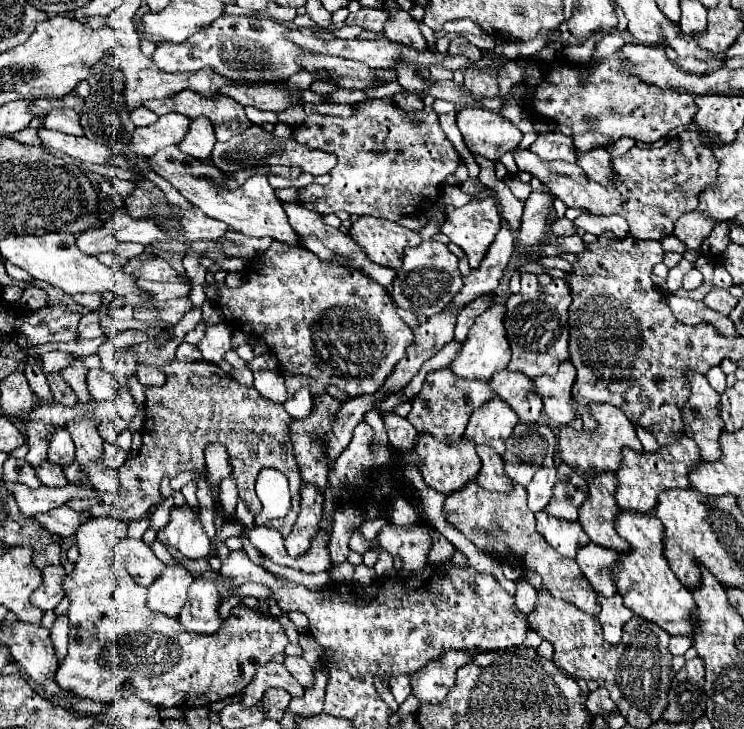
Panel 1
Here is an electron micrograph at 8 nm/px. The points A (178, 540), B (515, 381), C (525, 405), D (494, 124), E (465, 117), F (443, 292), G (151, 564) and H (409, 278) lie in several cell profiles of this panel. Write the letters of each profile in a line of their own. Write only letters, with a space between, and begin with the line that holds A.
A
B C
D E
F H
G

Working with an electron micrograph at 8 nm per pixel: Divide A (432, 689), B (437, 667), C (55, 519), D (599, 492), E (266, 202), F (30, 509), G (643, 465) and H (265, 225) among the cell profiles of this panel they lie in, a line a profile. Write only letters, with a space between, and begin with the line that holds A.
A B
C
D
E H
F
G

